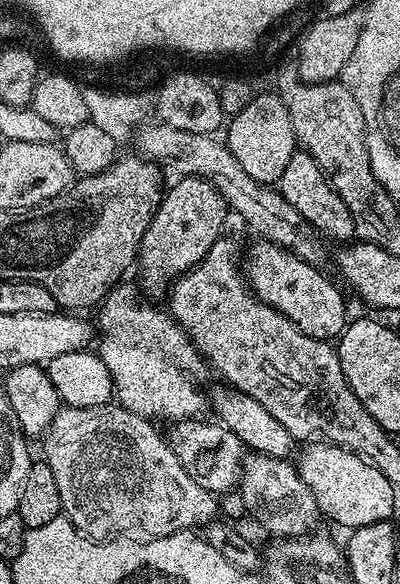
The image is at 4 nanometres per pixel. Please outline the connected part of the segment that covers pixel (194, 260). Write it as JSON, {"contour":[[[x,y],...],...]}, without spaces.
{"contour":[[[180,177],[173,183],[171,189],[169,186],[163,192],[158,210],[144,231],[138,248],[136,273],[138,269],[141,288],[147,294],[165,294],[183,273],[199,265],[223,236],[222,224],[226,221],[228,206],[220,191],[203,177]]]}

